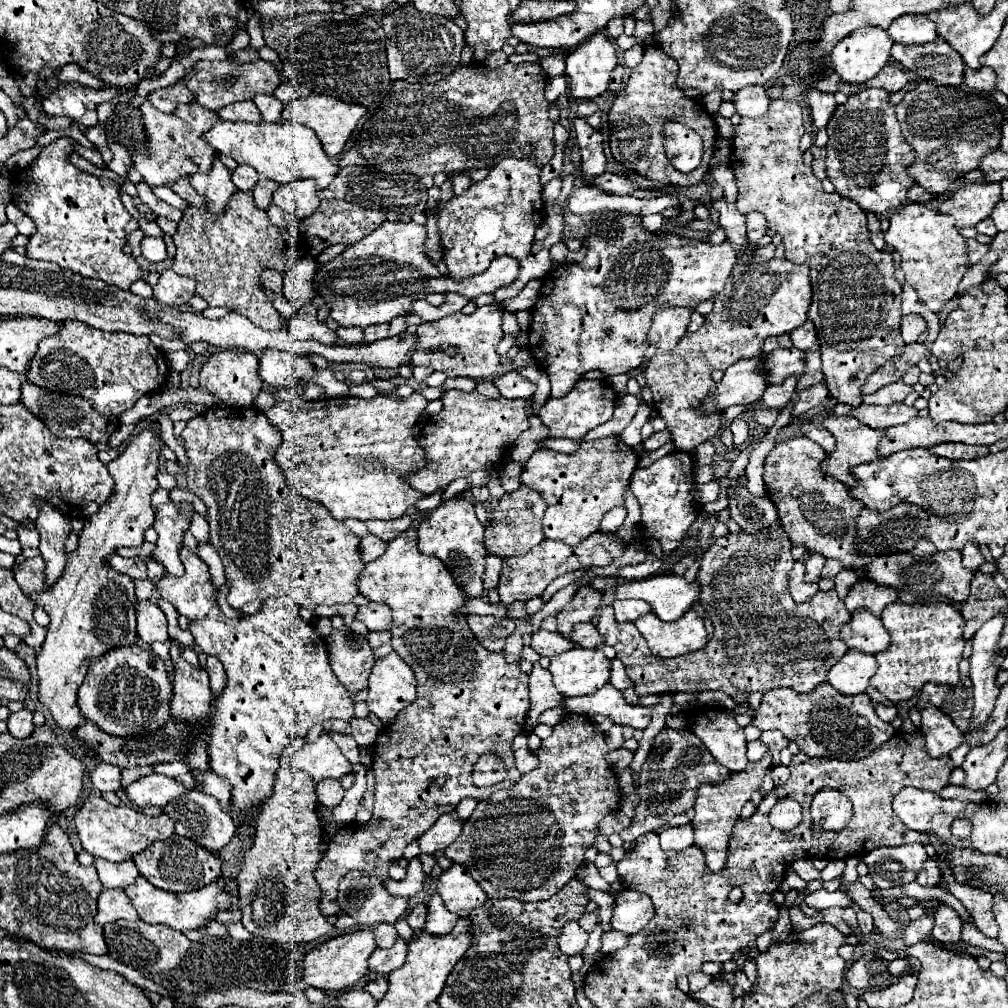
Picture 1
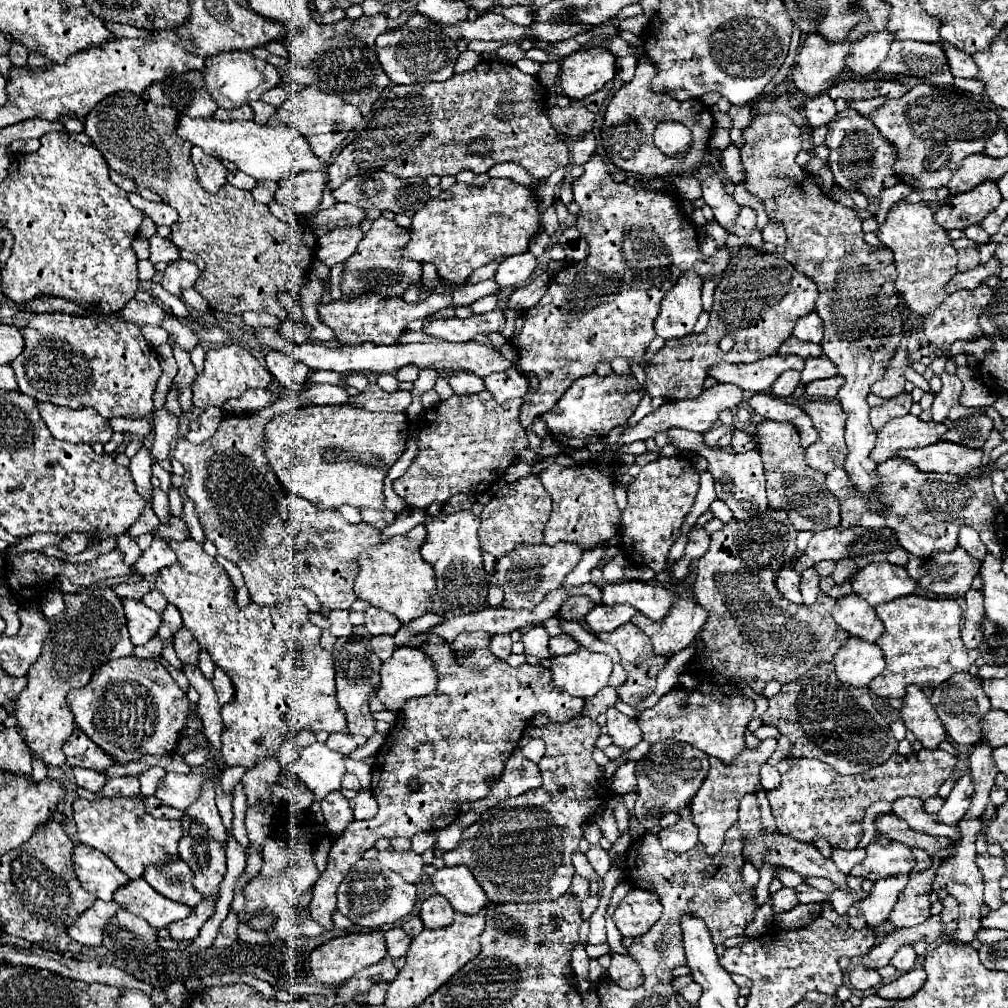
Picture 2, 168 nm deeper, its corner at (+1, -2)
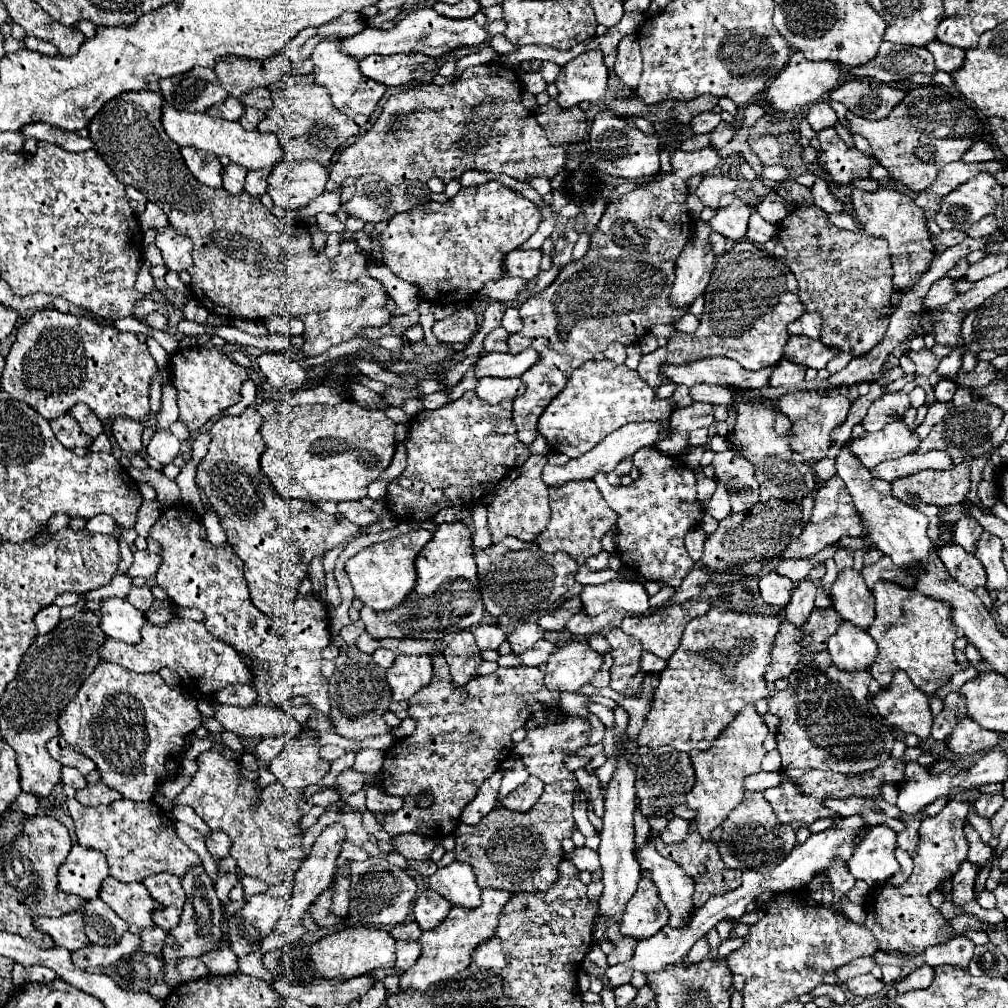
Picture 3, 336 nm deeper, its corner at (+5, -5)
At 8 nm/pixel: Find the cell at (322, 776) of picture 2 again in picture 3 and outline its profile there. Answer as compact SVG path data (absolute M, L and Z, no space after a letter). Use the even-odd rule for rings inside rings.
M287 747L283 753L271 761L271 773L285 785L285 789L295 791L313 783L321 783L331 771L331 763L319 757L319 747Z

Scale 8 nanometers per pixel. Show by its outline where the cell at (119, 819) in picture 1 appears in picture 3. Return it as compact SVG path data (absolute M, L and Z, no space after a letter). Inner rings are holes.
M67 799L67 809L73 817L79 845L101 851L109 863L111 877L117 881L135 883L163 871L183 877L191 865L201 863L201 859L183 841L179 841L173 821L155 801L137 803L123 799L103 807L83 807L77 799Z

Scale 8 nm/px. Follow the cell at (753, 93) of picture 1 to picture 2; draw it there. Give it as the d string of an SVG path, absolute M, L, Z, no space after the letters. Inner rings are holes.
M731 106L729 108L729 118L733 122L733 128L747 128L751 124L751 106Z

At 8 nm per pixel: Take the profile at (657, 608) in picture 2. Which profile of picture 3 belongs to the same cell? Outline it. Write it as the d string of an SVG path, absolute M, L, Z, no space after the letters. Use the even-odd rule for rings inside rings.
M607 581L601 585L587 585L581 591L581 601L587 615L599 615L605 609L617 609L635 615L649 611L649 595L637 581Z

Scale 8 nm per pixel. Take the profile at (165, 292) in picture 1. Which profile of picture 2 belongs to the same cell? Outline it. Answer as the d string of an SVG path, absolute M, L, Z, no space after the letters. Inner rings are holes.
M177 260L177 262L171 262L167 264L165 272L163 272L163 280L161 280L161 286L175 294L175 296L181 296L181 292L189 286L195 284L195 280L199 278L199 268L197 264L189 262L189 260Z

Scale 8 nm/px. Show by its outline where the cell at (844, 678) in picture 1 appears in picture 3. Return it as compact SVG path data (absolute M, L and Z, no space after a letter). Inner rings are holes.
M843 621L837 633L829 639L827 651L835 667L845 673L867 671L877 659L877 643L867 631L857 629L849 621Z

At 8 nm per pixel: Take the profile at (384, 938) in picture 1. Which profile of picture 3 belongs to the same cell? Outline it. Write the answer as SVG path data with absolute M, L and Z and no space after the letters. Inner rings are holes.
M397 941L397 961L395 967L405 971L415 965L415 961L421 955L421 947L417 941Z

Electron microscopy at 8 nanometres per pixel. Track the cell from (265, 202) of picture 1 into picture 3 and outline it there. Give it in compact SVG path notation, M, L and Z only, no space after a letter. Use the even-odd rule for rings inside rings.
M259 169L259 171L249 171L247 173L247 181L251 187L251 197L263 197L267 193L267 177L269 177L271 169Z

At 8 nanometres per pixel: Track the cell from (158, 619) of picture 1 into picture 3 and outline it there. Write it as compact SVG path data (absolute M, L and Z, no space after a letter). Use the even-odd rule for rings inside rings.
M105 599L101 605L101 629L119 641L135 645L141 637L145 615L127 599Z

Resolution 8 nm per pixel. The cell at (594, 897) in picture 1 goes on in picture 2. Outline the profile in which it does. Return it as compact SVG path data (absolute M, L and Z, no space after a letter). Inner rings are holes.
M611 954L611 966L609 966L609 978L621 986L621 988L637 988L643 984L643 974L637 966L637 962L629 956Z

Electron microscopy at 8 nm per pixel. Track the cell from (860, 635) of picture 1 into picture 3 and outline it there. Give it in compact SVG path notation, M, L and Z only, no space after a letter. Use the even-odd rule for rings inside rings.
M855 569L841 571L837 581L833 583L831 599L835 611L845 621L851 621L855 627L863 631L871 627L871 621L875 619L875 609L873 609L875 599L859 571Z

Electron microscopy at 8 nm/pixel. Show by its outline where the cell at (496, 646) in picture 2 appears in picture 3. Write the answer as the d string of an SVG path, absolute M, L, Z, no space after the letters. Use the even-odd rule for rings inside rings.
M487 623L479 625L473 633L475 633L475 641L477 641L479 649L495 649L497 651L499 645L507 639L507 633L501 627L487 625Z

